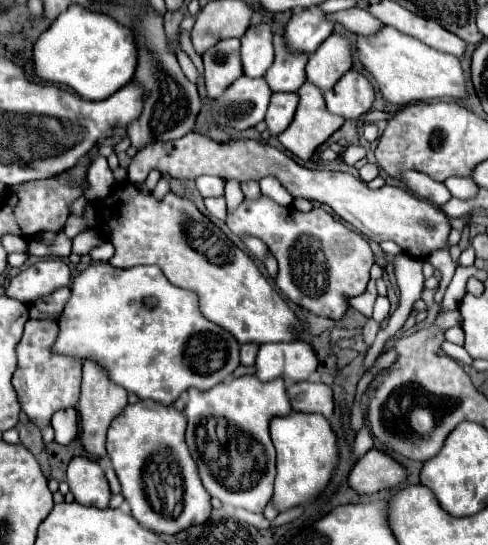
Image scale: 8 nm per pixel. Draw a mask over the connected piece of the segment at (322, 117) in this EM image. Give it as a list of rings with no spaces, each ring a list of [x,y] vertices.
[[[305,82],[297,94],[301,96],[297,114],[289,128],[279,134],[279,140],[295,156],[309,160],[313,152],[343,126],[345,118],[327,110],[323,92],[315,84]]]

